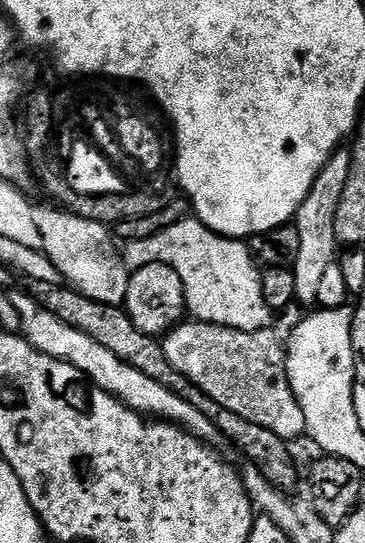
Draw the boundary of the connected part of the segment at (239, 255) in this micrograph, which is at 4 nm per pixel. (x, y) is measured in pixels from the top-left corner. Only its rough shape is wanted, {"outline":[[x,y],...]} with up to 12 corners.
{"outline":[[186,216],[124,242],[164,262],[198,322],[263,330],[274,314],[243,241]]}

